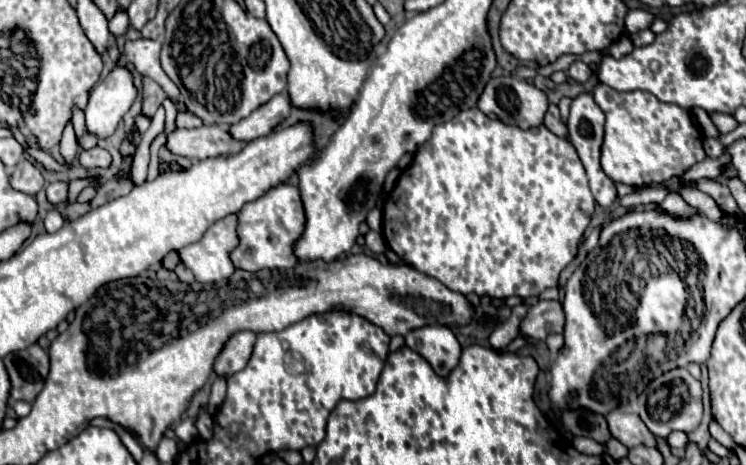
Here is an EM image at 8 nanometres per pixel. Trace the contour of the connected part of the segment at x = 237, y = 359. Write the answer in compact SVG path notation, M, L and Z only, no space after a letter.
M252 331L234 333L214 363L216 375L228 379L236 371L242 371L252 357L254 343L256 343L256 333L252 333Z

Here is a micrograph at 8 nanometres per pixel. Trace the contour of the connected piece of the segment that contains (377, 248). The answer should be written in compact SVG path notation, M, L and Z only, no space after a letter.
M368 231L366 233L366 247L372 253L384 253L386 243L384 243L384 235L380 231Z

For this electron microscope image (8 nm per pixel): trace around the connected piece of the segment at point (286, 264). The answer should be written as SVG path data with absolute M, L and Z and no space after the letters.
M278 185L270 189L260 201L244 205L244 211L238 213L238 245L230 253L230 259L236 269L242 271L260 271L260 269L292 269L300 263L294 255L296 239L302 237L306 225L304 205L300 201L300 191L294 185Z

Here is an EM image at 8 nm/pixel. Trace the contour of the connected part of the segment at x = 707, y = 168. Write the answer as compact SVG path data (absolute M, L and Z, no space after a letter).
M724 153L720 159L710 159L710 157L706 157L704 161L692 165L690 169L686 169L682 175L678 175L678 177L670 177L668 181L662 181L662 185L664 185L664 187L672 187L672 185L678 185L678 183L682 183L682 181L696 181L696 179L702 179L702 177L718 179L718 175L720 175L720 167L722 167L724 163L730 163L726 153Z

